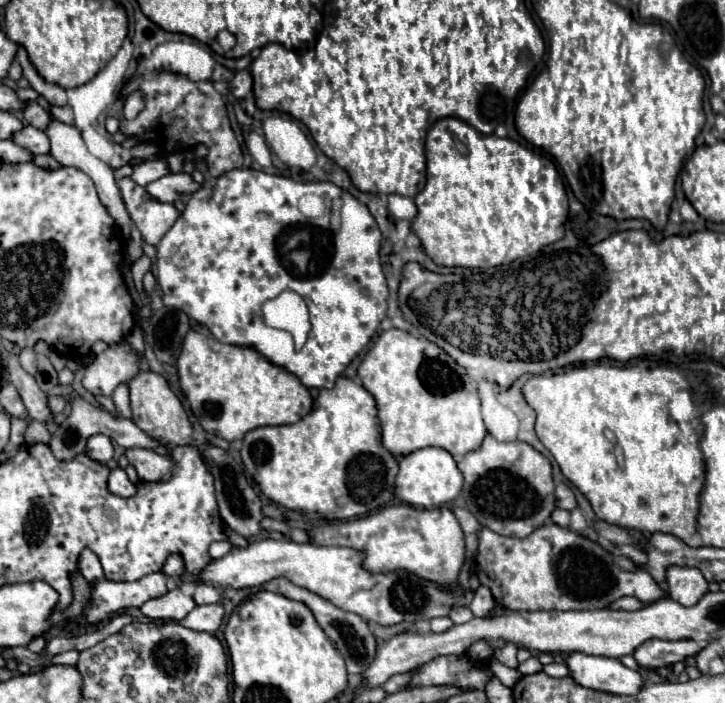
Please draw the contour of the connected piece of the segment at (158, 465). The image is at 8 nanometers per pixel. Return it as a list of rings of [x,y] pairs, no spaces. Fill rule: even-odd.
[[[128,448],[126,456],[136,468],[142,482],[160,482],[168,480],[174,470],[174,460],[170,454],[158,454],[144,448]]]

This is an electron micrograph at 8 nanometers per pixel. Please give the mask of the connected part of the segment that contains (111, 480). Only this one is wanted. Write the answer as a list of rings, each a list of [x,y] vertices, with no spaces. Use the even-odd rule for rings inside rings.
[[[112,468],[108,476],[108,488],[112,494],[118,494],[118,496],[134,496],[138,492],[138,486],[128,480],[122,468]]]

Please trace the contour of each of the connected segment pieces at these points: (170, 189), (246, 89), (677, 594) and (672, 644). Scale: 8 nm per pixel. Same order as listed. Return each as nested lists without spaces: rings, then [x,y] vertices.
[[[166,174],[164,178],[152,182],[146,186],[148,194],[152,194],[160,202],[176,202],[180,196],[190,196],[200,190],[202,184],[198,184],[190,174]]]
[[[238,70],[230,80],[230,90],[236,98],[244,98],[252,92],[252,76],[248,70]]]
[[[672,566],[668,568],[666,576],[670,598],[682,606],[694,606],[708,592],[708,582],[698,568]]]
[[[648,640],[634,650],[634,658],[642,668],[662,668],[684,662],[686,658],[694,658],[704,644],[694,640]]]

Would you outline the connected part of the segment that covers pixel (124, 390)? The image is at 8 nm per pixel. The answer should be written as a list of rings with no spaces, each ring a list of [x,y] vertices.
[[[126,382],[120,384],[114,394],[112,394],[112,400],[114,400],[114,406],[116,406],[116,412],[124,418],[130,418],[130,400],[128,400],[128,386]]]

